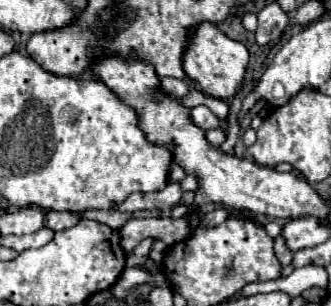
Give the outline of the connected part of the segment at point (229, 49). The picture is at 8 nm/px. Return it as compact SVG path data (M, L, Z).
M201 23L195 29L195 33L191 33L191 39L183 57L183 69L189 75L189 79L199 83L199 89L203 93L215 99L223 99L223 101L235 97L245 79L247 65L249 65L247 47L239 41L229 39L213 23Z

